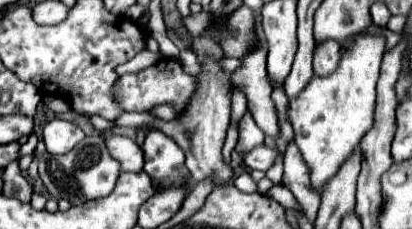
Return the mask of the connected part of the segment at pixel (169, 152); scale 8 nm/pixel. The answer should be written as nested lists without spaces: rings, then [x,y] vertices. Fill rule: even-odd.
[[[153,129],[147,133],[143,141],[143,153],[145,153],[145,167],[143,171],[151,175],[157,187],[177,185],[189,177],[185,163],[185,155],[181,147],[167,137],[165,133]]]

